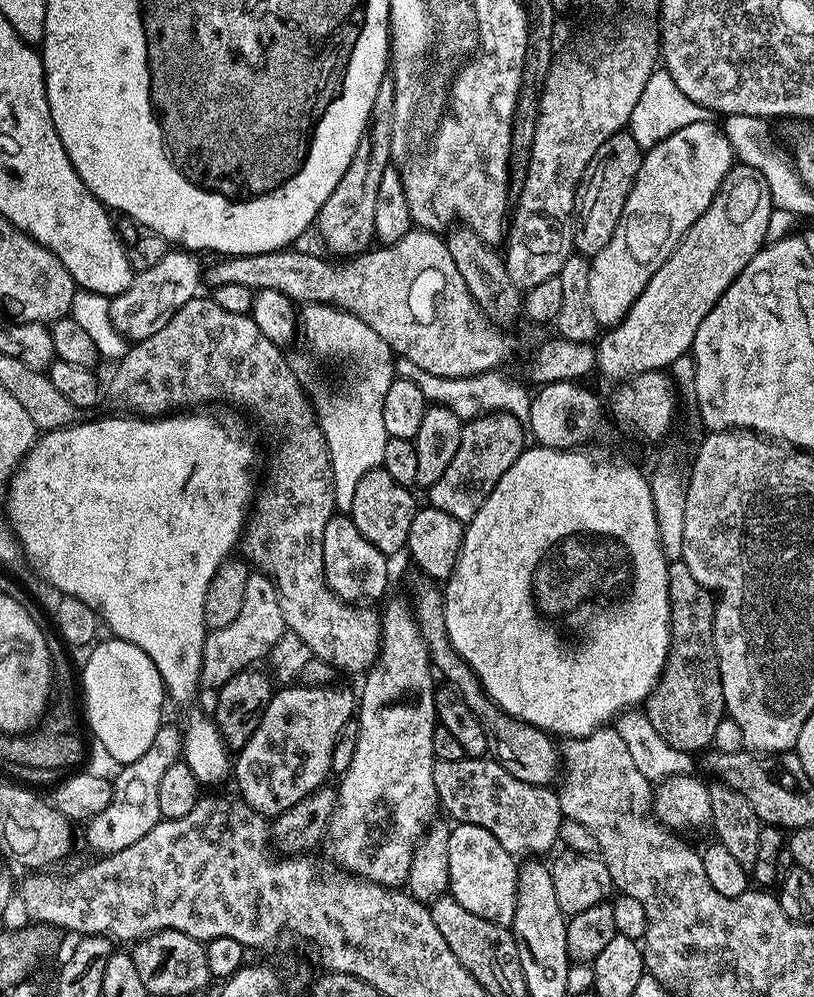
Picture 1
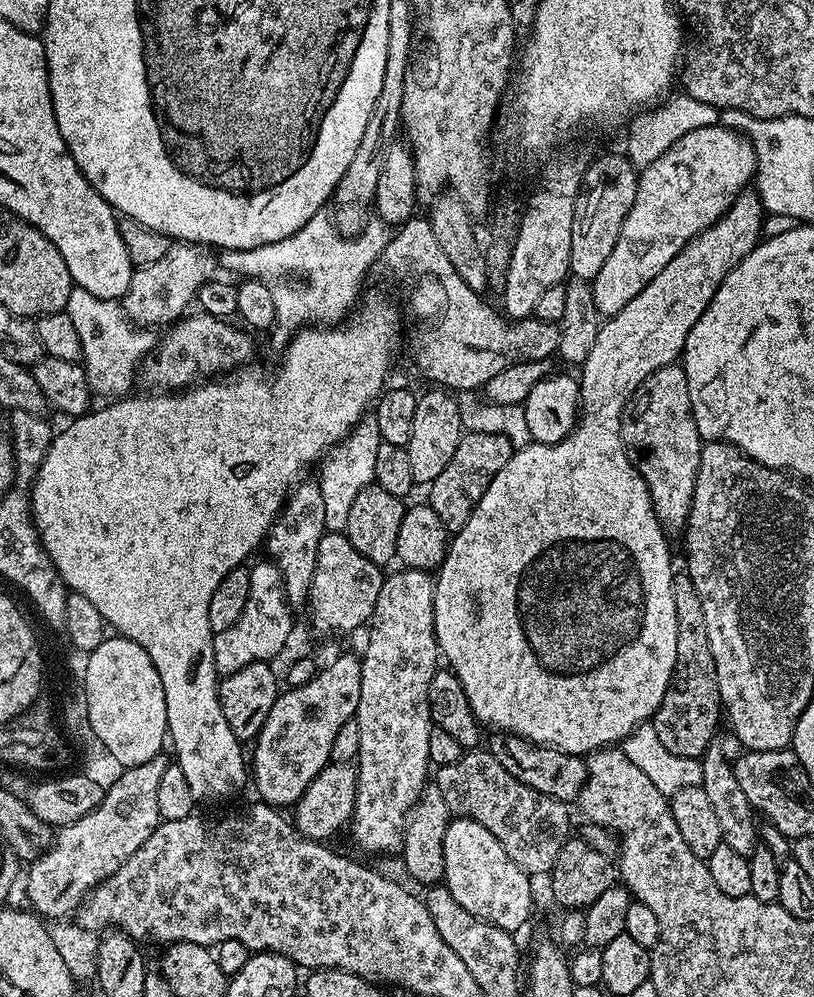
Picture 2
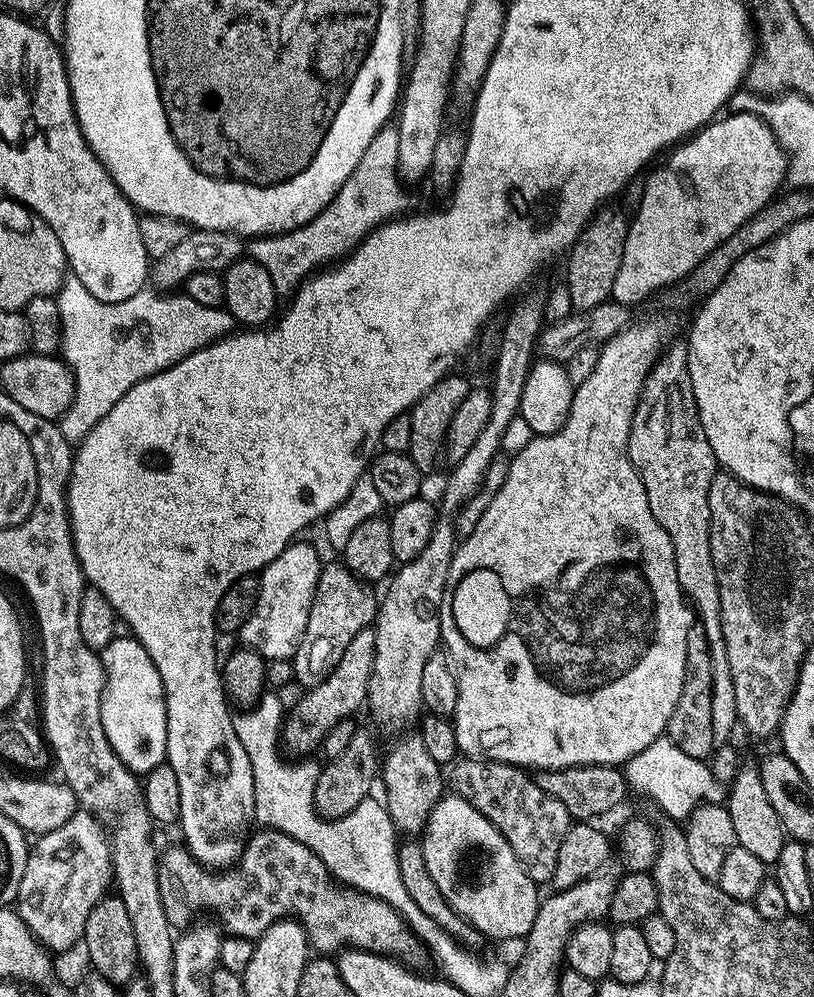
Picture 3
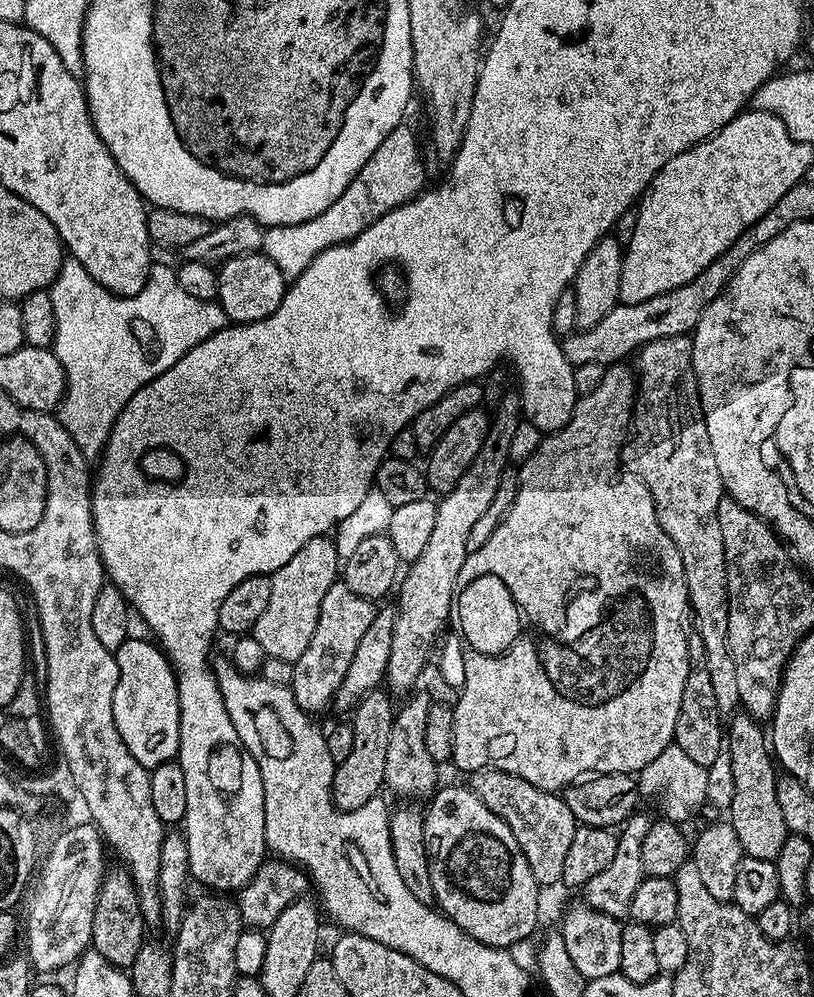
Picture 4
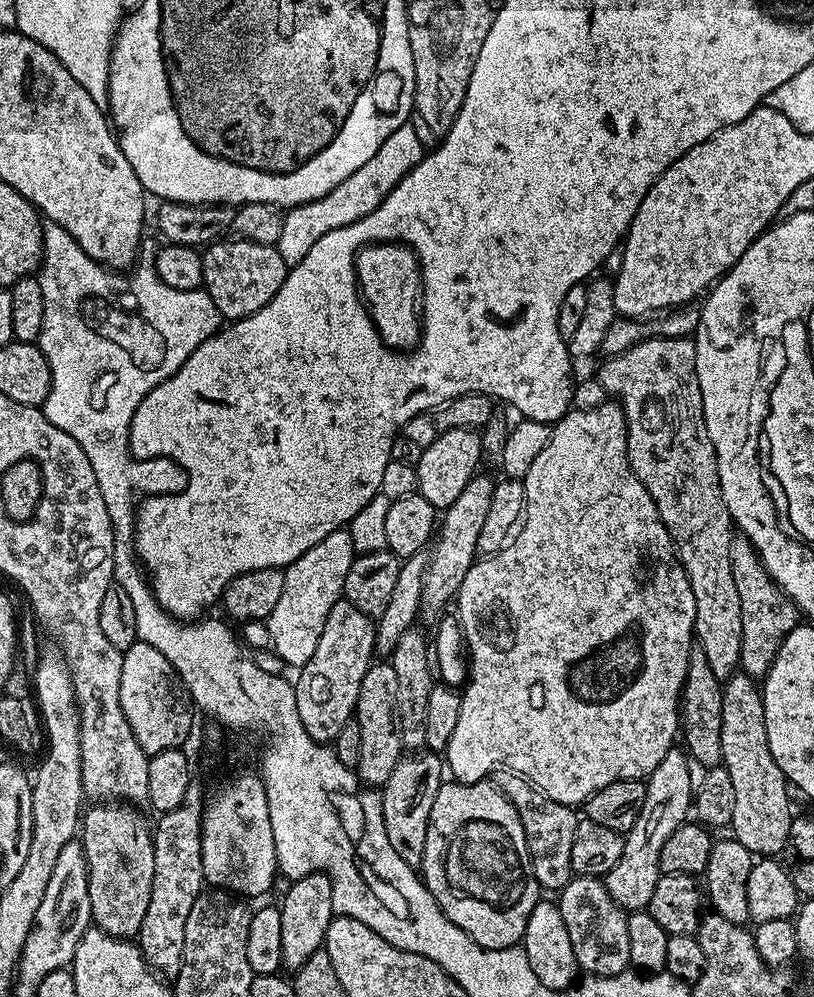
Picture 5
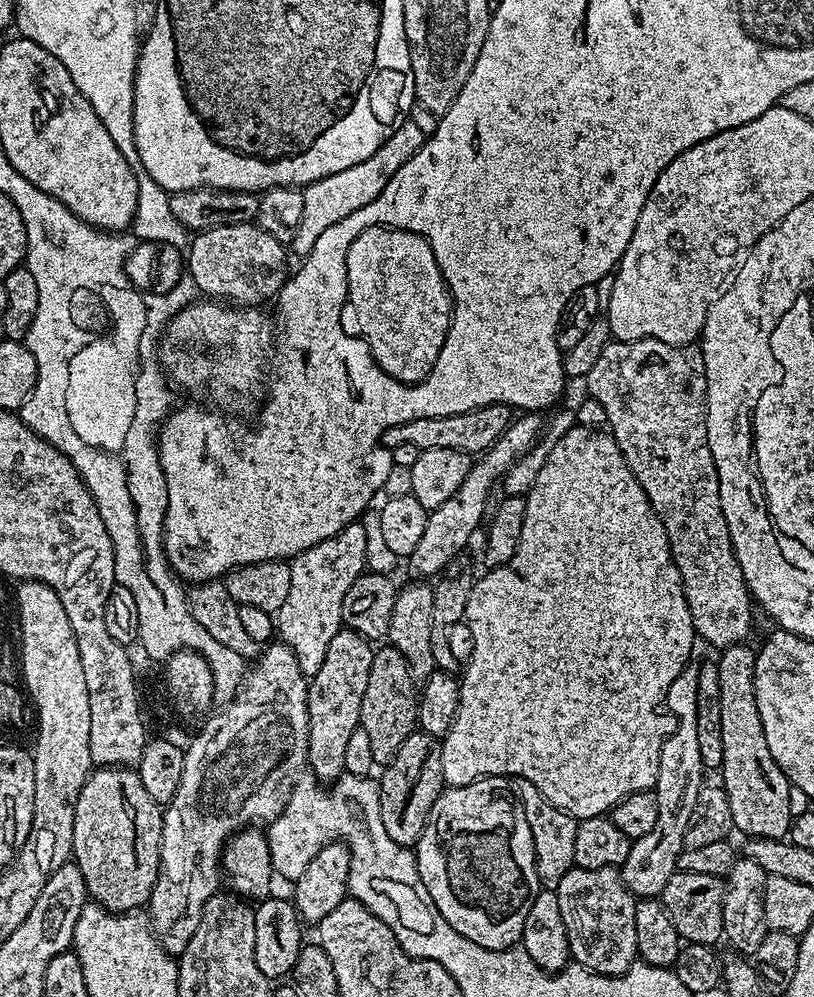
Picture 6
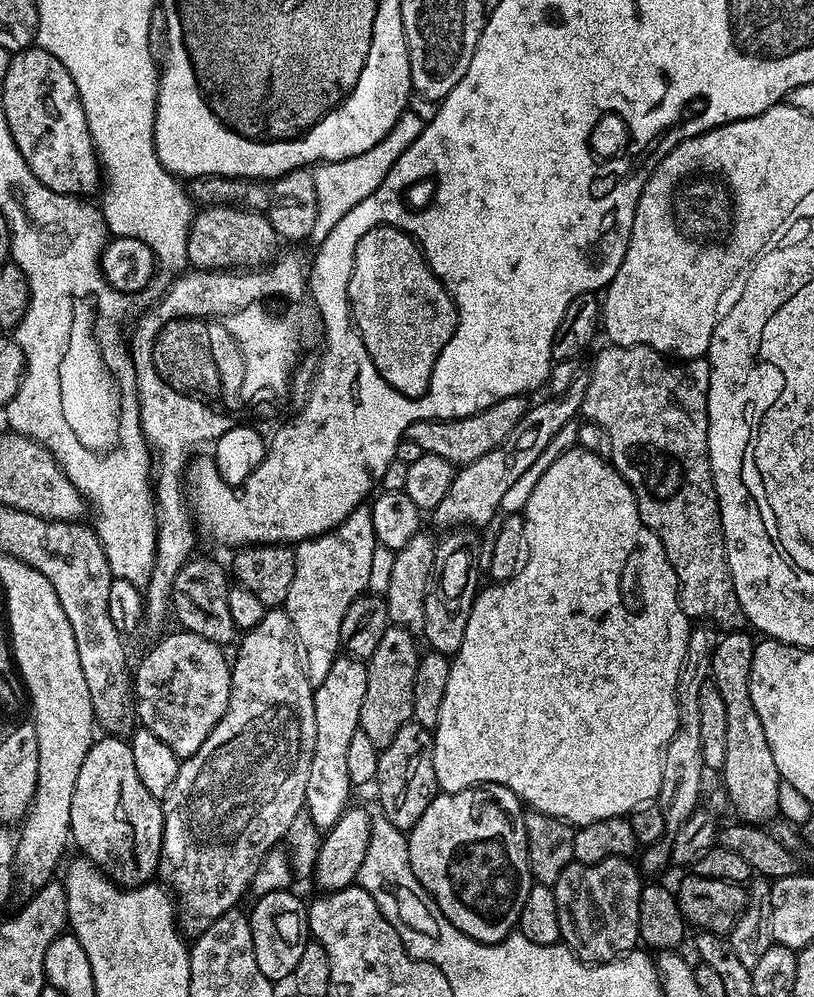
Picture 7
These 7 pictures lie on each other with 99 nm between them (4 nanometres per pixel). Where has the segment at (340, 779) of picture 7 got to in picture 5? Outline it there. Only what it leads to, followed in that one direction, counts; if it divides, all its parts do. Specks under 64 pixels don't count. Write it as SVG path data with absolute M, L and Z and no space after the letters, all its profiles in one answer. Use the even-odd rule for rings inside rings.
M343 598L326 614L326 626L322 626L322 638L314 649L314 658L299 669L296 690L298 718L314 738L314 742L331 745L338 738L342 726L353 719L358 702L358 689L368 665L373 663L376 652L376 624L373 617L362 614L349 600Z

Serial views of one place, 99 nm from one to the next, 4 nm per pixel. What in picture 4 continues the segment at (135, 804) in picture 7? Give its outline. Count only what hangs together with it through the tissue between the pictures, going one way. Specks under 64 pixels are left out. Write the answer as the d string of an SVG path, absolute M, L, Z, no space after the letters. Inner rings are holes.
M109 867L105 871L104 880L100 883L98 902L94 906L91 947L117 968L128 970L131 969L134 958L138 958L138 950L144 945L146 925L136 897L136 887L127 868L115 867Z

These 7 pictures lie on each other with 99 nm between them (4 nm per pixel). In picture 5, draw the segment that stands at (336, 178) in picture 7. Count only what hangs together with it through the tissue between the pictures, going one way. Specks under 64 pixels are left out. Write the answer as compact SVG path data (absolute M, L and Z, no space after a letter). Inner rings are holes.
M410 123L403 124L386 138L382 146L378 148L378 153L370 158L364 166L360 166L346 181L339 183L340 188L340 212L324 212L324 202L316 199L312 203L300 204L298 207L289 209L284 215L282 232L278 242L274 245L286 262L288 267L300 264L305 258L310 247L318 242L322 235L339 226L350 225L358 218L365 217L370 211L377 208L386 198L390 190L396 188L406 173L423 159L425 148L420 141Z

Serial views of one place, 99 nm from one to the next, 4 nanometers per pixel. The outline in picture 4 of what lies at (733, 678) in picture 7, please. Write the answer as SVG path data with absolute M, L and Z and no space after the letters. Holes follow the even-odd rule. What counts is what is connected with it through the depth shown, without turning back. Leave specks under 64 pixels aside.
M736 714L726 724L726 751L733 759L734 800L730 807L730 823L744 856L775 861L782 850L782 842L790 835L778 807L778 768L770 751L761 721L747 714Z

